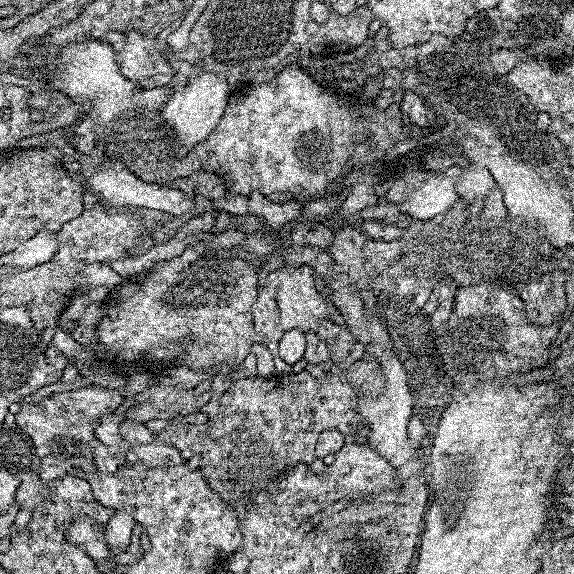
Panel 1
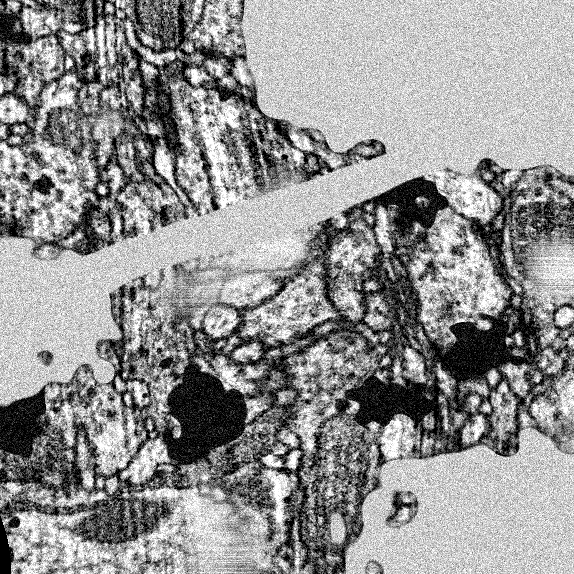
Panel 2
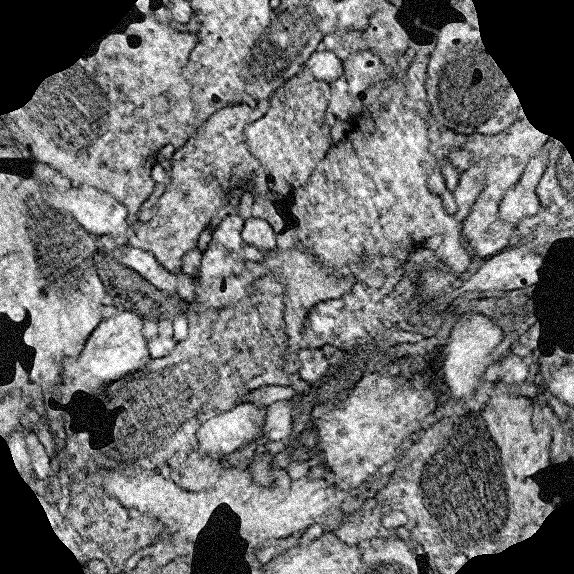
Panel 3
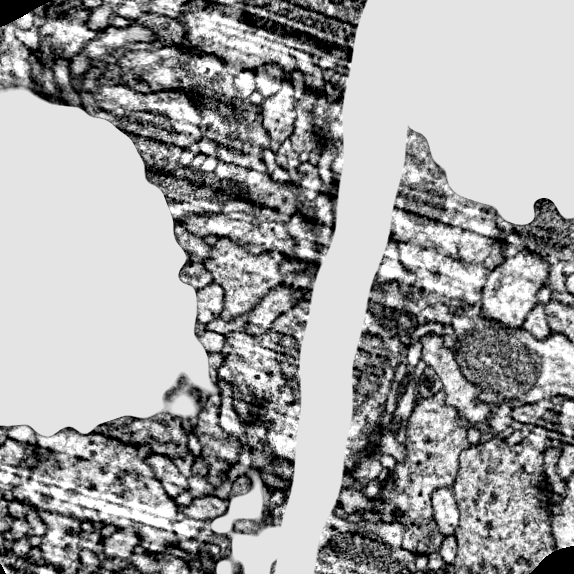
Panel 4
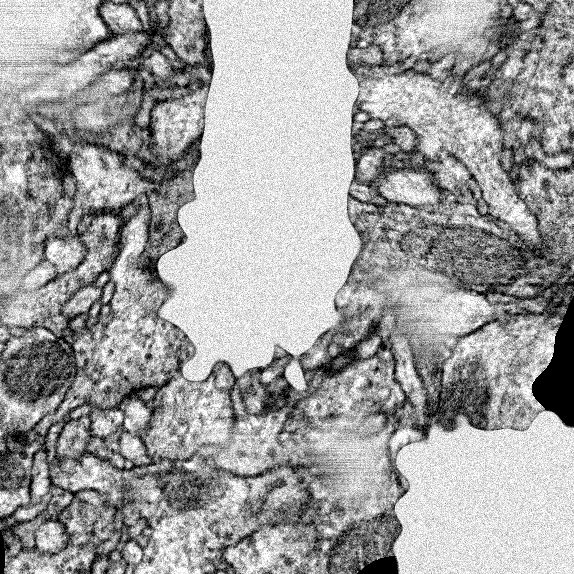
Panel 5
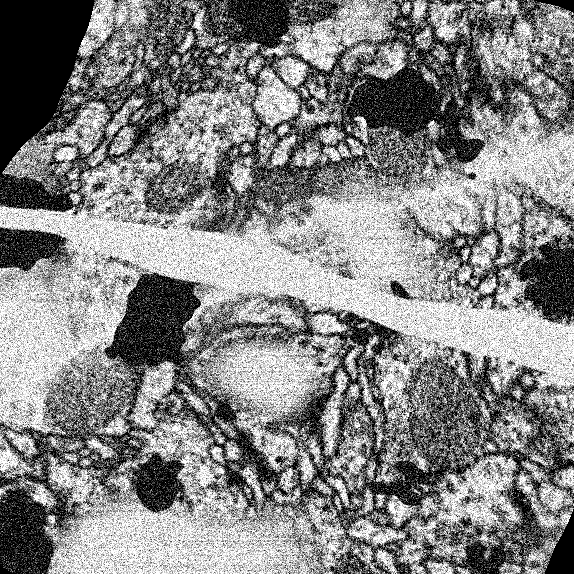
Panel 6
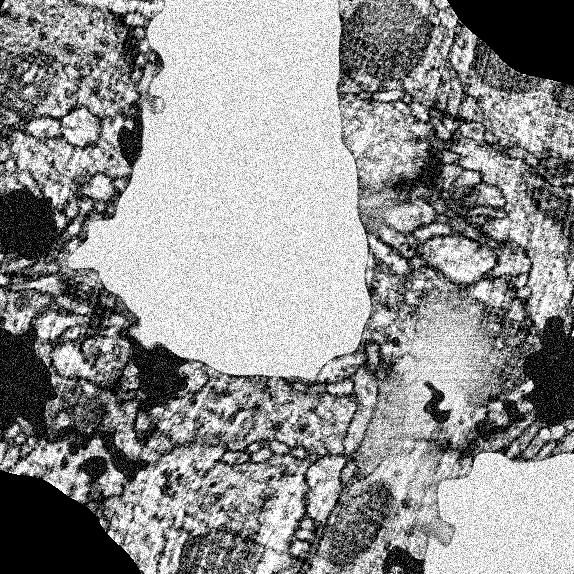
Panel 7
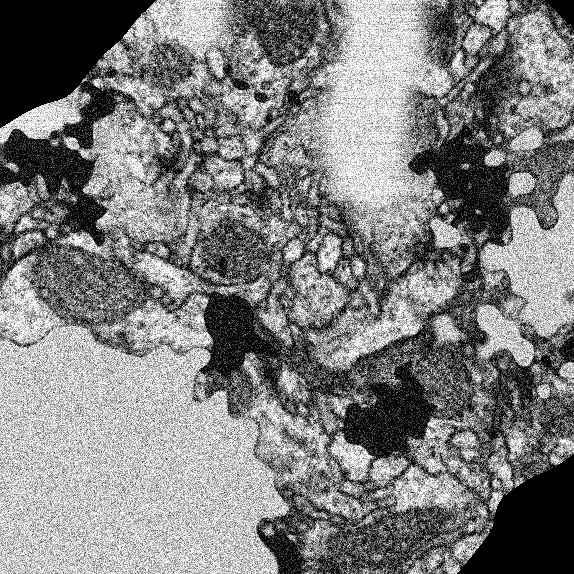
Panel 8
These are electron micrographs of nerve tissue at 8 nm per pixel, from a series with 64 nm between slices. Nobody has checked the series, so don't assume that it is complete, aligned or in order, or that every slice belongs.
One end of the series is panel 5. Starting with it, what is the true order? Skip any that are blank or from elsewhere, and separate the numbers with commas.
5, 3, 7, 2, 1, 4, 6, 8

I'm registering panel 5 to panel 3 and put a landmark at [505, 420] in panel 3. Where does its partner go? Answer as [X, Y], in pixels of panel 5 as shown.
[188, 42]

